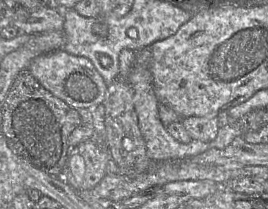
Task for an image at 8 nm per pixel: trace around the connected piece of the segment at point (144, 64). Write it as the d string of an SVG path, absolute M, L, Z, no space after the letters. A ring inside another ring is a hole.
M145 47L142 50L136 52L136 61L129 74L128 81L133 88L133 103L134 109L138 116L138 125L141 134L145 140L147 157L153 162L167 162L182 160L190 158L205 152L211 148L224 149L229 146L232 141L241 134L237 127L221 125L218 129L216 138L211 142L202 142L199 140L194 140L188 144L183 144L175 140L163 126L158 112L158 100L156 98L153 82L152 73L150 70L151 65L151 49L150 47Z

